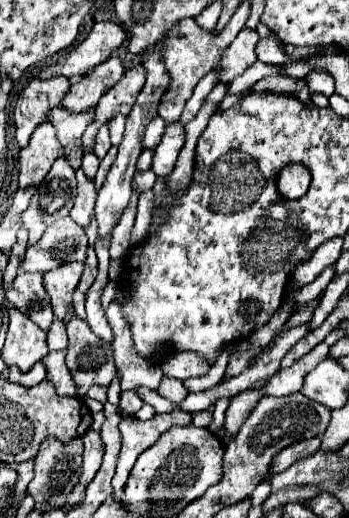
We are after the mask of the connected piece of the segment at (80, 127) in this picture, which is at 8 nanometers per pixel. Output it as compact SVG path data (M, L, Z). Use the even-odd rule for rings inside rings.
M67 108L51 110L51 124L55 126L57 138L63 144L65 156L75 170L81 166L83 154L85 154L81 136L93 120L95 120L95 108L83 110L83 112L71 112Z

